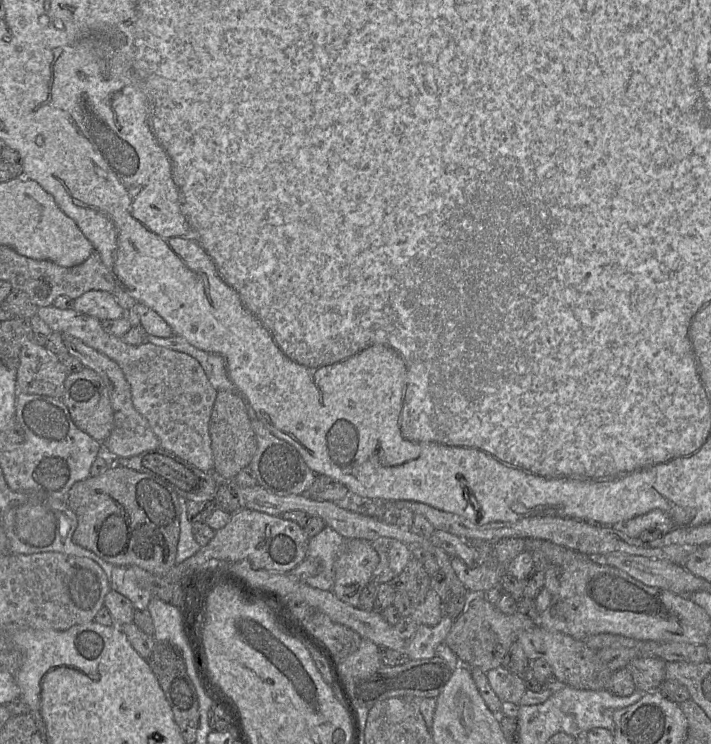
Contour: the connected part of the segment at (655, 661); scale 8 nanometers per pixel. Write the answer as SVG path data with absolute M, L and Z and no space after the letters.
M635 658L625 667L632 675L636 690L657 691L665 680L666 661L661 658Z

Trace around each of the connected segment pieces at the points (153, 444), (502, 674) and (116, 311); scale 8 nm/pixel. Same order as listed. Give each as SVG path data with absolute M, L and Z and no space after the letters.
M62 334L62 338L68 353L79 359L84 367L93 369L99 374L108 388L111 406L114 411L114 427L108 438L101 442L104 453L113 458L130 458L145 451L160 448L158 437L151 429L148 421L135 409L132 403L130 385L119 365L78 338L69 334Z
M503 666L486 672L488 681L502 702L520 705L520 701L527 690L522 676L512 673Z
M91 290L74 300L74 310L100 321L119 319L123 316L123 309L118 304L112 292Z

